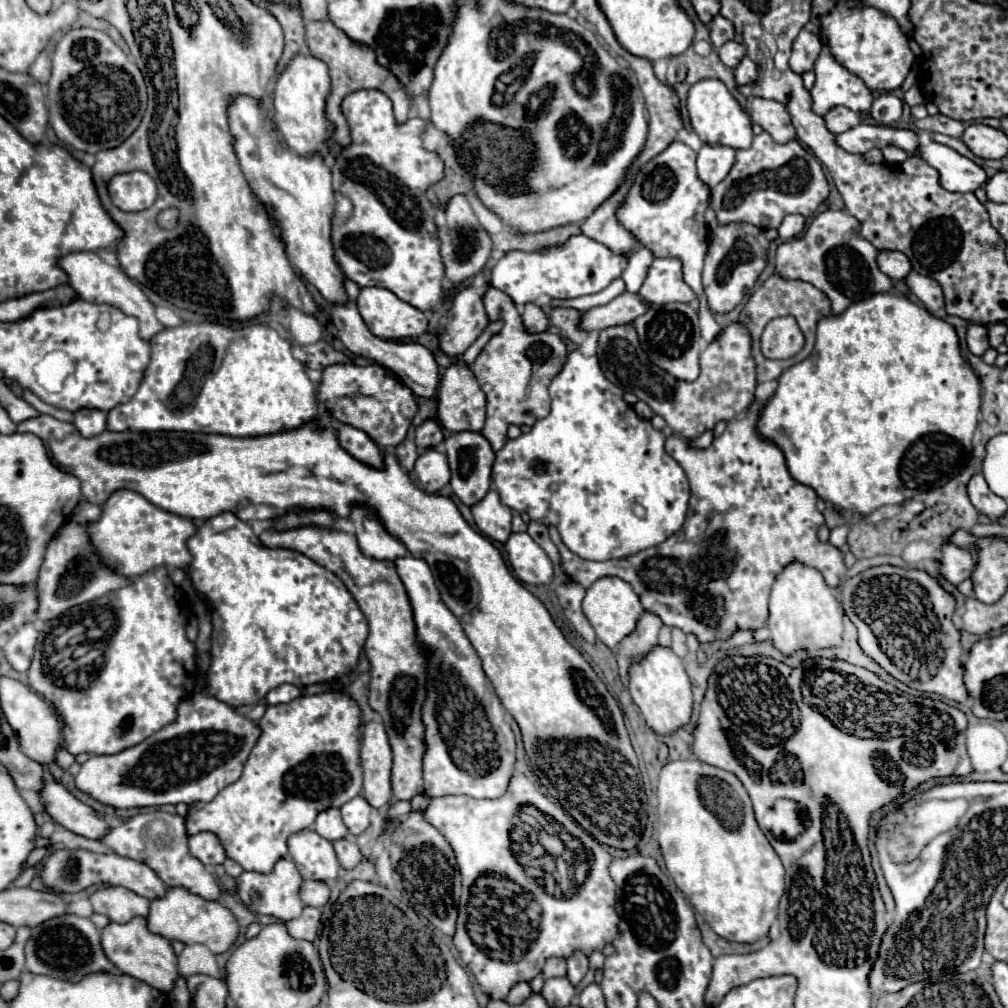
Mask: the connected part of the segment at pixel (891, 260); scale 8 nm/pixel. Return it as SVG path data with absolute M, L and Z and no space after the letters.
M881 250L877 256L877 264L879 264L879 270L893 280L903 280L911 270L909 258L897 250L891 250L891 252Z

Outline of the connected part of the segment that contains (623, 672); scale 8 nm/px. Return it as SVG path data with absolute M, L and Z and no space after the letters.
M643 612L641 620L637 622L637 628L633 634L629 634L617 648L617 664L619 664L619 676L623 686L627 688L627 674L629 668L635 662L641 662L655 646L657 646L657 634L659 628L663 626L663 622L651 614L651 612Z

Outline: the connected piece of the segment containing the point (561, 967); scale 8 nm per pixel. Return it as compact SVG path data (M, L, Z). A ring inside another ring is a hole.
M547 958L545 966L543 966L543 976L545 978L553 978L553 976L565 976L565 960L563 958Z

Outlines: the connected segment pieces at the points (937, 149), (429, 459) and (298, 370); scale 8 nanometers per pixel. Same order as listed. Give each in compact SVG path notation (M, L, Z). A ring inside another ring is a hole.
M937 142L921 144L915 156L939 172L939 184L949 192L973 192L987 180L981 166L949 146Z
M425 448L417 462L415 462L415 474L419 472L419 488L433 494L439 492L445 484L449 484L449 464L447 456L439 452L437 448Z
M185 322L175 328L163 328L151 338L151 362L145 370L143 382L137 394L121 406L115 406L107 414L107 430L139 430L139 432L155 432L155 430L179 430L179 432L203 432L203 434L227 434L227 436L259 436L259 434L273 434L289 428L297 428L303 422L317 416L317 386L307 378L305 364L293 358L291 342L279 336L269 326L263 324L249 324L243 328L223 326L219 322Z

